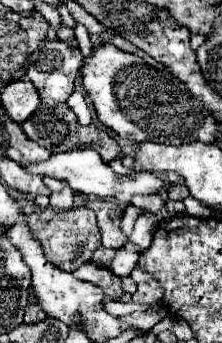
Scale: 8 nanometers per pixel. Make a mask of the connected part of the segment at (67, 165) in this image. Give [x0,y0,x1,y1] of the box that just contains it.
[23,148,163,204]

